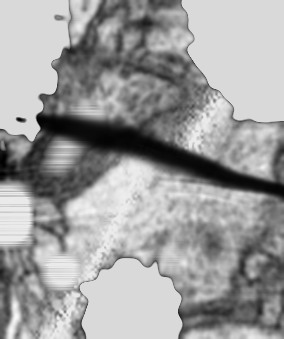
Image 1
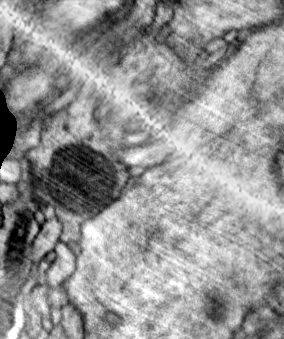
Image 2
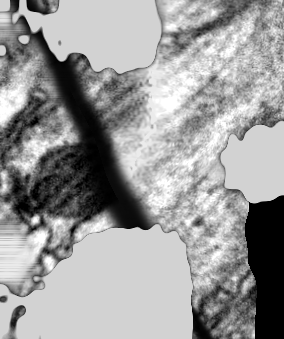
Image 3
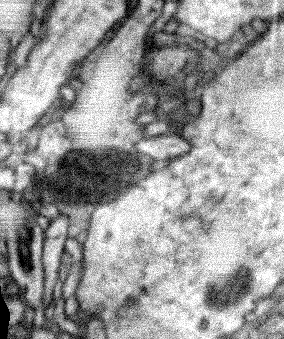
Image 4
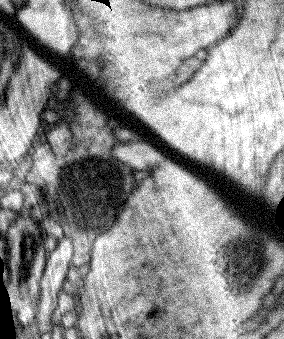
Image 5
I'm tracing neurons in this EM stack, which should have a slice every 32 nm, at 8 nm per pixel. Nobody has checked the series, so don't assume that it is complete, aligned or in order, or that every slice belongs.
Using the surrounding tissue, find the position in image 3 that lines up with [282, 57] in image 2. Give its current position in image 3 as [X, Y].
[237, 53]

